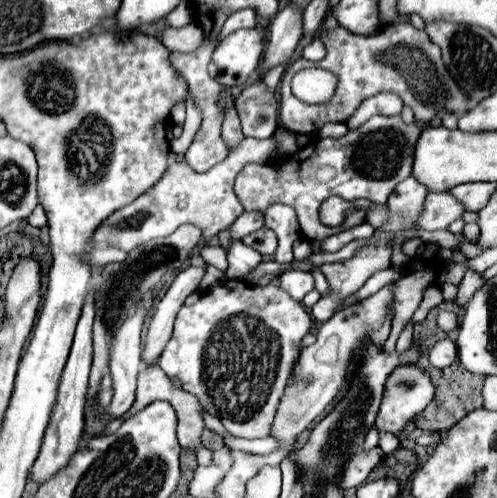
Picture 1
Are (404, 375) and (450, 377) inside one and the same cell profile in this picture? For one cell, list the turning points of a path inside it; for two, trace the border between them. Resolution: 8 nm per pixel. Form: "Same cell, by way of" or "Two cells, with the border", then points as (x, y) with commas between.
Two cells, with the border (415, 364), (417, 365), (418, 369), (425, 371), (430, 376), (431, 382), (434, 386), (433, 401), (422, 411), (421, 415)

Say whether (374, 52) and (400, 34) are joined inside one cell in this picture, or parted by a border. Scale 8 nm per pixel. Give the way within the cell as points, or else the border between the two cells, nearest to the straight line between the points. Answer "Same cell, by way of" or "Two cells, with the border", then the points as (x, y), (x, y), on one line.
Same cell, by way of (385, 43)

